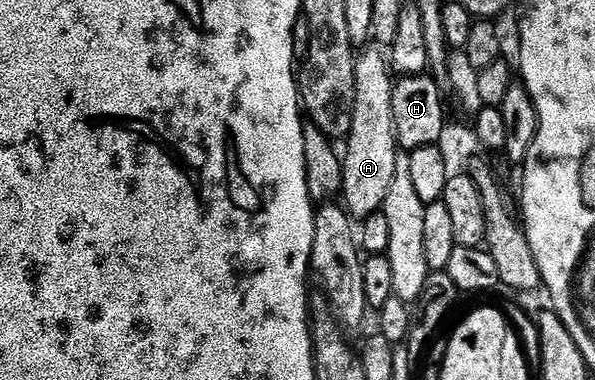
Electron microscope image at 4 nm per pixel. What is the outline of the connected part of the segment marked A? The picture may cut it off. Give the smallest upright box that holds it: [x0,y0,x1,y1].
[342,49,400,220]

